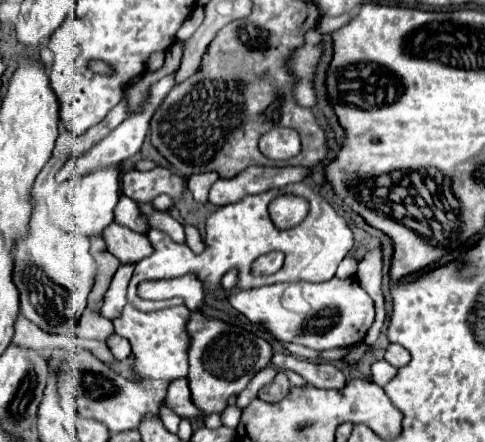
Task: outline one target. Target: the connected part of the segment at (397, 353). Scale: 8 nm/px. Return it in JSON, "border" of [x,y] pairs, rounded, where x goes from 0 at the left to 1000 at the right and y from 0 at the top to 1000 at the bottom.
{"border":[[[804,778],[800,792],[796,792],[796,801],[792,801],[792,814],[796,814],[800,824],[808,824],[812,833],[829,833],[833,824],[841,824],[845,801],[841,801],[829,783],[821,783],[821,778]]]}

